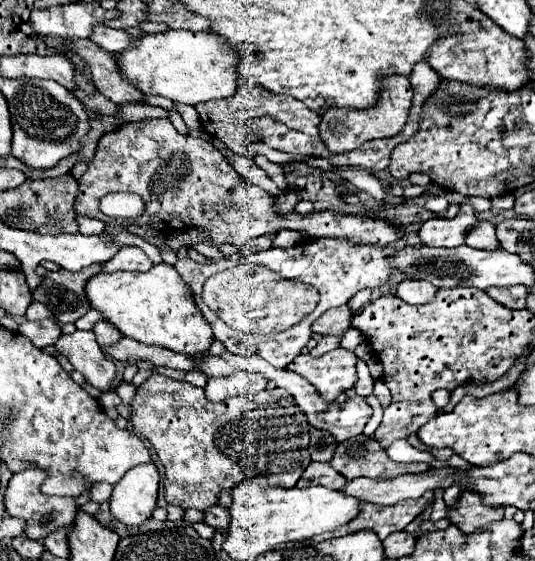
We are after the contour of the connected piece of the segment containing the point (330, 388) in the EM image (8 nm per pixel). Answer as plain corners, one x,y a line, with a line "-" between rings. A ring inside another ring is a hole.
334,349
322,357
300,353
286,369
300,373
308,379
324,401
334,401
340,393
348,391
356,383
356,355
348,349

